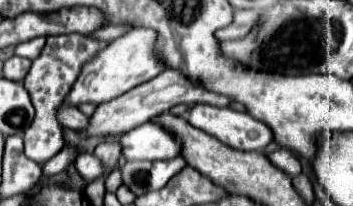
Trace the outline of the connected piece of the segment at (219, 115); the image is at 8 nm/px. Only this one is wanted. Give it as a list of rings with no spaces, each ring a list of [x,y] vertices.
[[[195,104],[187,116],[189,124],[217,136],[219,142],[239,148],[245,152],[263,150],[273,134],[267,124],[255,120],[247,112],[237,112],[233,108],[215,108],[209,104]]]

